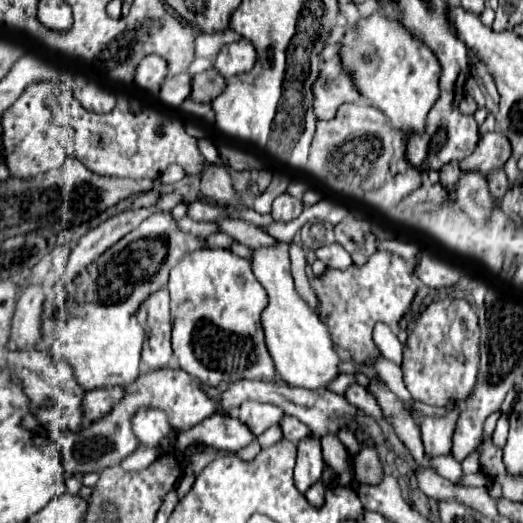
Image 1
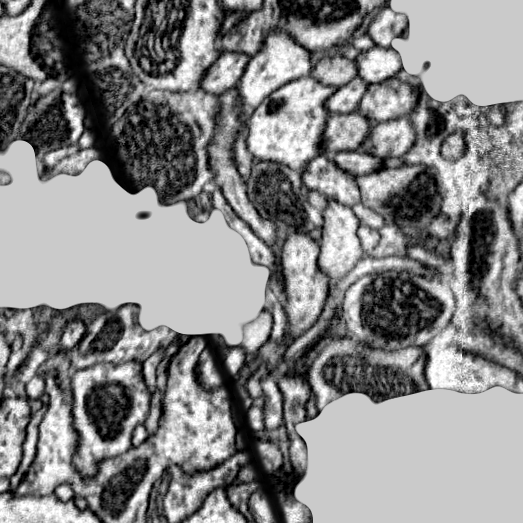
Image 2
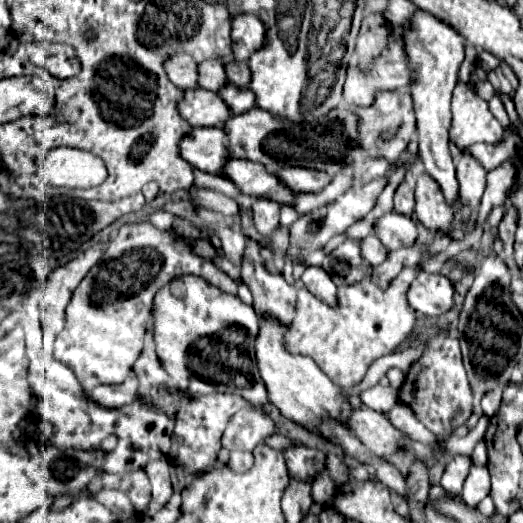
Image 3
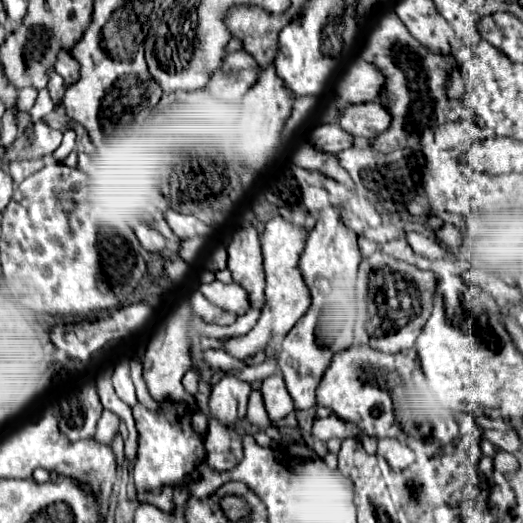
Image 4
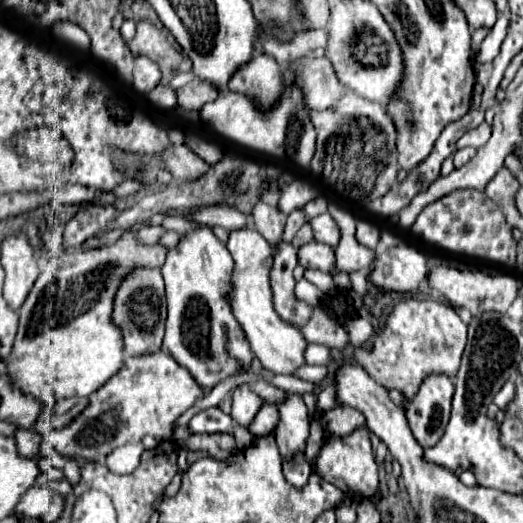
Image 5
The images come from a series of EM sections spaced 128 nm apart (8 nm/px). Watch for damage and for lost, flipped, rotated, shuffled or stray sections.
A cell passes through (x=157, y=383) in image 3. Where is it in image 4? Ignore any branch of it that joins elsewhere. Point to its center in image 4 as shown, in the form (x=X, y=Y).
(x=393, y=300)

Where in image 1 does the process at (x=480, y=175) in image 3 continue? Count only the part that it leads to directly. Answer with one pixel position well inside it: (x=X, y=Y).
(x=450, y=175)

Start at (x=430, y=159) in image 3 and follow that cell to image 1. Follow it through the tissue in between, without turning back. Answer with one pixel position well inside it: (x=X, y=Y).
(x=394, y=71)

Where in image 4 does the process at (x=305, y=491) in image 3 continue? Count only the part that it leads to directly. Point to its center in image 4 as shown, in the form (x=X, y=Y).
(x=227, y=405)

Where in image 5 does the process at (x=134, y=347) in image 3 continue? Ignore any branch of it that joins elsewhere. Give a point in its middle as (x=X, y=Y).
(x=72, y=350)

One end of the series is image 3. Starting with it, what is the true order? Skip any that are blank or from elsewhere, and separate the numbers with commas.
3, 1, 5, 4, 2

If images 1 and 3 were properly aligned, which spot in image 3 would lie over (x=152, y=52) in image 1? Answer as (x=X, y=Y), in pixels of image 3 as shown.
(x=169, y=38)

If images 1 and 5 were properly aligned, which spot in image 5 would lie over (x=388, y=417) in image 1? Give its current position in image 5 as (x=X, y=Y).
(x=377, y=419)

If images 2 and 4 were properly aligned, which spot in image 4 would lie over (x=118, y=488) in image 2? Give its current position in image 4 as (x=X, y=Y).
(x=84, y=476)

